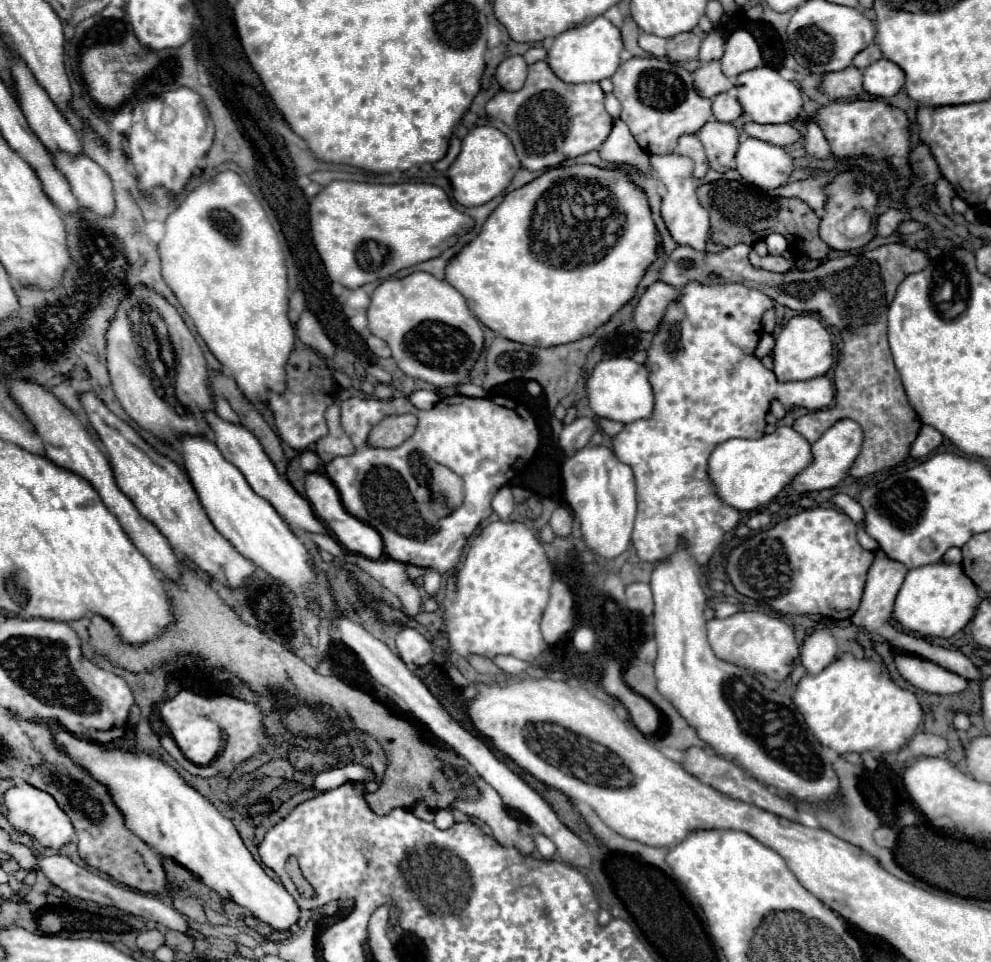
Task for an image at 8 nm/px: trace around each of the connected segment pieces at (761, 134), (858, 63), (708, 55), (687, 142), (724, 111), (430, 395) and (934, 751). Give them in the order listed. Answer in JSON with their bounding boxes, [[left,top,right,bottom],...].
[[744,122,802,146],[854,44,882,70],[700,30,724,62],[676,134,708,178],[712,92,742,122],[410,390,440,410],[898,732,950,764]]

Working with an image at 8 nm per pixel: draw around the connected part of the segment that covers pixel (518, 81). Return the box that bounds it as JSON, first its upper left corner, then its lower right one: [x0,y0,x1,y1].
[496,56,528,90]

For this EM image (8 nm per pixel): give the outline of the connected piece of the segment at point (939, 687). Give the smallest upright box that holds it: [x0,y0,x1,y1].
[894,654,966,694]

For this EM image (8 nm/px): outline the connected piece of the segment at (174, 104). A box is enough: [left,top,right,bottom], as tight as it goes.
[128,86,214,194]

